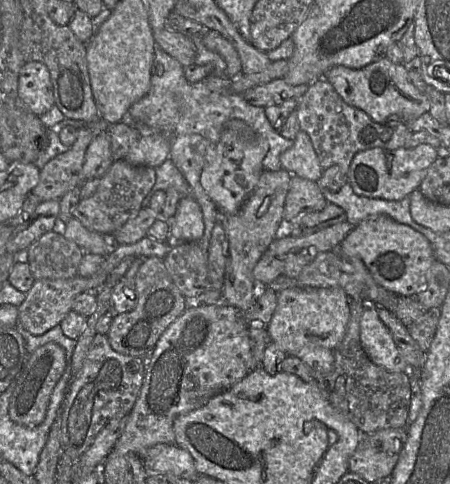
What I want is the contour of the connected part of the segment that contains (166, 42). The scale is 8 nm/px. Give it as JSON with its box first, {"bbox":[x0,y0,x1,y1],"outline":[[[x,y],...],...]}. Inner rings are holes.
{"bbox":[153,28,196,67],"outline":[[[168,28],[153,32],[155,44],[183,67],[194,63],[196,49],[191,38],[181,32],[173,32]]]}

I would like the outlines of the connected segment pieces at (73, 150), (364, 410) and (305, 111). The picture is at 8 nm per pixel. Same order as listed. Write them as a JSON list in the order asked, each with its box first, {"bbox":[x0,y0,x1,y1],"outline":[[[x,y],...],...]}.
[{"bbox":[31,119,99,202],"outline":[[[65,119],[61,123],[63,126],[74,126],[77,129],[77,139],[66,152],[54,157],[40,170],[39,183],[31,191],[31,194],[36,195],[42,202],[60,200],[66,193],[78,189],[86,181],[82,171],[85,154],[92,140],[99,135],[89,128],[82,128],[81,126],[88,126],[88,123],[82,121]]]},{"bbox":[280,299,411,433],"outline":[[[350,299],[350,316],[341,343],[333,350],[334,366],[330,374],[317,375],[296,356],[287,356],[280,364],[280,372],[296,375],[304,382],[326,391],[334,408],[348,416],[362,433],[387,428],[406,427],[411,402],[409,376],[389,371],[368,357],[360,340],[360,319],[367,301]]]},{"bbox":[297,78,413,182],"outline":[[[324,78],[309,85],[298,99],[297,112],[300,130],[309,135],[322,169],[338,165],[346,182],[351,161],[357,152],[375,147],[391,150],[406,147],[413,133],[405,122],[398,122],[394,129],[375,122],[365,111],[347,104]]]}]

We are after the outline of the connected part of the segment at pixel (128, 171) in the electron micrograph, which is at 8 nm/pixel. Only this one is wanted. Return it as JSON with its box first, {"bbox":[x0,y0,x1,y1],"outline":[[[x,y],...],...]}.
{"bbox":[72,159,155,235],"outline":[[[124,159],[117,160],[100,179],[96,193],[90,198],[80,200],[73,209],[72,216],[89,231],[96,231],[101,235],[112,235],[128,220],[137,216],[155,180],[155,168],[131,165]]]}

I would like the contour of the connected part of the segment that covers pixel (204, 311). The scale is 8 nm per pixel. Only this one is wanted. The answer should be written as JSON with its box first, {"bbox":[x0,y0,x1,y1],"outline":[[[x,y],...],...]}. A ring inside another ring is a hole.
{"bbox":[113,304,255,457],"outline":[[[226,304],[213,305],[189,305],[182,315],[180,315],[161,335],[151,352],[151,359],[145,366],[143,384],[141,386],[137,400],[128,415],[128,422],[124,428],[122,436],[117,440],[113,451],[118,454],[135,453],[140,457],[144,451],[157,444],[175,444],[175,434],[173,430],[174,420],[183,414],[204,406],[213,396],[229,389],[231,386],[242,380],[255,367],[255,360],[252,350],[252,342],[246,328],[244,315],[235,307]]]}

